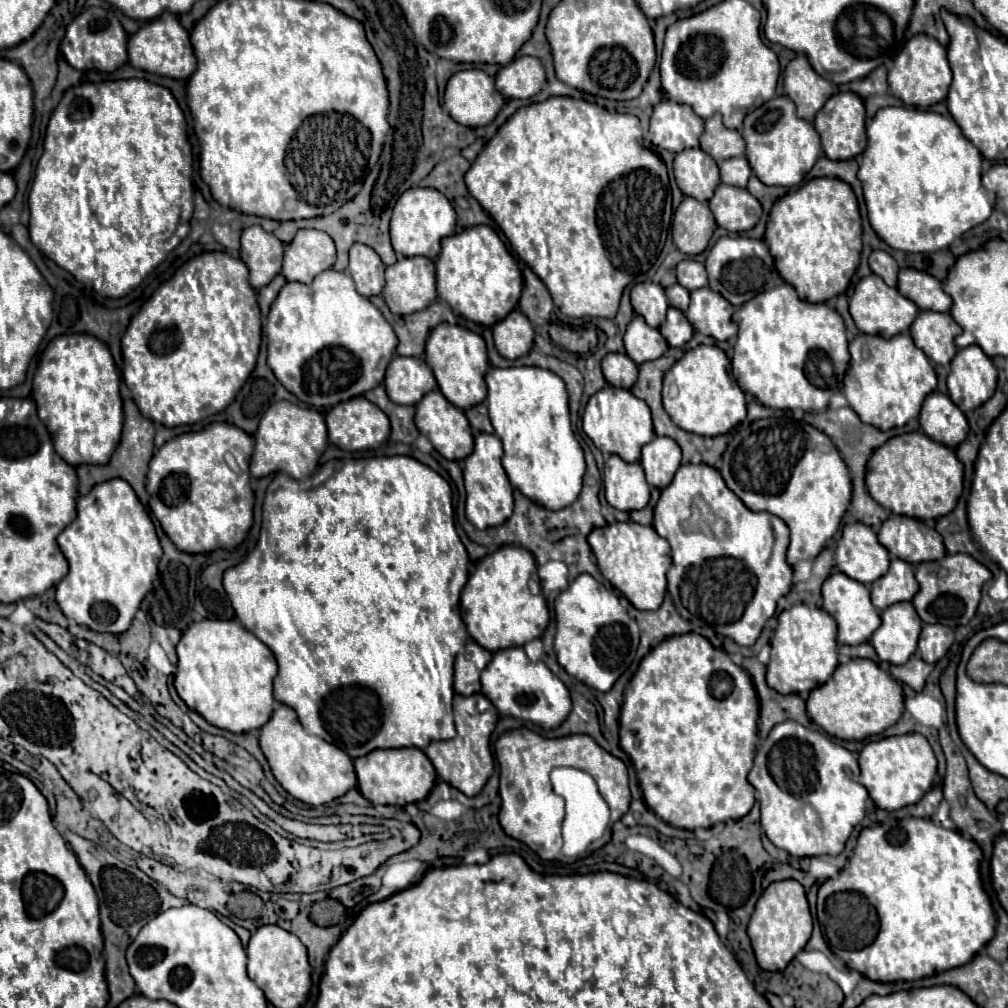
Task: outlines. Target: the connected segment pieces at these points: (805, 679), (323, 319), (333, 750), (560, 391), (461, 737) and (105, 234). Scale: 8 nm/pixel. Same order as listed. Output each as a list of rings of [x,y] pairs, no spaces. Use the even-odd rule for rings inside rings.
[[[794,605],[778,615],[778,627],[770,641],[772,653],[766,673],[766,683],[782,695],[810,693],[812,689],[826,683],[838,667],[838,643],[836,623],[832,615],[826,615],[820,607]]]
[[[334,269],[316,275],[308,285],[286,283],[282,287],[266,317],[266,339],[268,365],[276,379],[310,407],[334,407],[348,399],[362,397],[380,385],[398,345],[396,333],[384,315],[370,303],[370,299],[362,299],[362,295],[358,295],[348,273],[338,273]]]
[[[278,705],[270,721],[260,729],[260,747],[270,763],[270,769],[278,783],[296,799],[308,805],[324,805],[336,797],[342,797],[348,789],[356,787],[356,773],[352,759],[322,737],[304,731],[294,709]]]
[[[492,367],[486,373],[486,385],[490,421],[494,435],[504,445],[502,467],[512,487],[550,511],[560,511],[574,503],[582,491],[586,461],[572,433],[564,381],[556,373],[540,367]]]
[[[476,693],[470,697],[456,695],[454,697],[454,723],[456,723],[458,735],[448,741],[434,741],[424,751],[428,759],[432,761],[432,765],[436,767],[438,775],[446,783],[462,791],[466,797],[476,797],[494,771],[490,735],[496,727],[496,721],[498,721],[498,711],[490,703],[490,699],[486,699],[482,693]]]
[[[128,79],[128,81],[104,81],[104,83],[80,83],[76,87],[70,87],[58,107],[54,109],[46,139],[44,139],[44,153],[38,161],[36,167],[36,177],[28,195],[28,205],[30,205],[30,239],[32,243],[46,255],[50,257],[56,265],[62,269],[70,271],[80,283],[82,281],[92,281],[94,289],[108,297],[108,299],[120,299],[126,297],[130,291],[134,291],[146,275],[150,275],[166,257],[168,253],[190,233],[190,219],[194,211],[194,199],[192,199],[192,179],[188,177],[192,173],[192,153],[190,153],[190,143],[186,137],[186,119],[182,109],[178,107],[176,99],[166,87],[142,81],[142,79]],[[64,139],[70,143],[66,151],[60,151],[64,145]]]

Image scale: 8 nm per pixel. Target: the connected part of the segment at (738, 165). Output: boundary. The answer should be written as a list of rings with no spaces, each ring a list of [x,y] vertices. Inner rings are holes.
[[[732,157],[726,159],[722,163],[718,163],[720,167],[720,181],[732,187],[746,187],[752,171],[750,165],[746,163],[746,157]]]

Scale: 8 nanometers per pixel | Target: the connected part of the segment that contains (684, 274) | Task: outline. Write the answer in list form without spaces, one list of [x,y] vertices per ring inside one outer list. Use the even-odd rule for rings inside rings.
[[[686,259],[686,261],[678,263],[676,273],[678,273],[678,283],[682,287],[686,287],[688,291],[694,291],[694,289],[700,289],[700,287],[708,287],[706,269],[704,269],[702,263],[698,263],[694,259]]]

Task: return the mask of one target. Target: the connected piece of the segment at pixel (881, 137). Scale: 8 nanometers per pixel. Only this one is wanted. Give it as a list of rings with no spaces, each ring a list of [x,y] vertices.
[[[884,107],[876,113],[876,117],[870,121],[868,129],[868,143],[866,149],[862,153],[862,161],[860,161],[860,171],[858,171],[858,179],[862,181],[862,191],[864,191],[864,201],[868,207],[868,219],[872,229],[878,233],[880,239],[884,239],[890,247],[906,251],[906,253],[930,253],[930,251],[940,251],[944,247],[948,247],[956,237],[960,237],[962,233],[970,231],[972,227],[984,223],[990,213],[992,213],[992,203],[988,199],[988,191],[982,187],[980,183],[980,173],[982,173],[982,155],[980,151],[972,145],[970,139],[964,137],[962,129],[958,127],[958,123],[952,117],[944,117],[940,113],[934,111],[922,111],[922,109],[910,109],[910,107]]]

